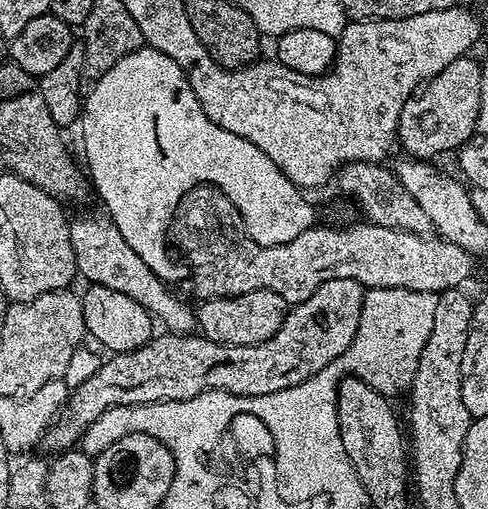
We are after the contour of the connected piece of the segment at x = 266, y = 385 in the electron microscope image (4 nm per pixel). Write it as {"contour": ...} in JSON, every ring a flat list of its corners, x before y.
{"contour":[[332,278,332,282,324,282,312,290,307,300,293,305,280,330,276,330,268,342,252,346,212,342,201,334,158,334,136,350,113,353,103,359,100,370,96,370,88,382,80,382,80,386,67,395,54,423,41,436,41,447,46,447,50,454,73,449,81,441,84,430,88,430,104,410,116,406,187,400,205,392,259,396,288,390,288,386,300,386,300,382,327,368,352,346,360,326,365,293,362,284,352,278]]}

